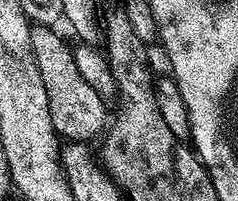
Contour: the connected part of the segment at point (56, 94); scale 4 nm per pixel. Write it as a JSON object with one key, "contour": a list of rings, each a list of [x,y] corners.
{"contour":[[[31,25],[31,52],[35,52],[35,64],[39,64],[39,76],[43,76],[43,88],[47,88],[47,108],[51,112],[51,124],[55,132],[69,142],[88,143],[97,133],[104,131],[105,110],[107,104],[79,76],[79,68],[75,68],[75,56],[73,46],[65,43],[57,35],[58,31],[51,26]]]}

